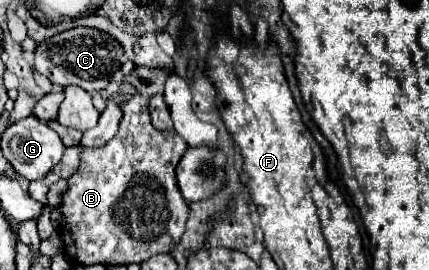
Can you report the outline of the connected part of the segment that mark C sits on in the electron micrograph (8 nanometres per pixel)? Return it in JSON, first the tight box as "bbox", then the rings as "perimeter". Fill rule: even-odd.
{"bbox":[33,27,123,95],"perimeter":[[[73,27],[69,31],[53,35],[49,43],[47,41],[39,43],[35,49],[33,67],[41,75],[49,77],[53,85],[59,85],[59,87],[77,85],[93,95],[107,87],[107,83],[111,81],[111,75],[121,65],[121,57],[123,57],[123,47],[111,35],[91,27]]]}

